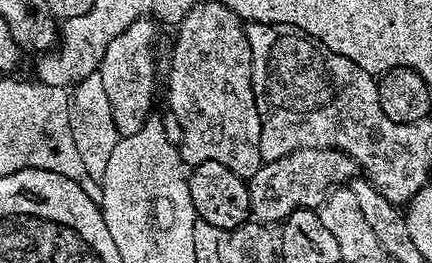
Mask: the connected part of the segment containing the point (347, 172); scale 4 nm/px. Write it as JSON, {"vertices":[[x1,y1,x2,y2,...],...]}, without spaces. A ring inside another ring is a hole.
{"vertices":[[307,147,266,161,247,182,250,215,258,223,271,226,273,222,284,221,298,208,320,209,334,188,350,183,359,173,360,168,353,157,333,148]]}

